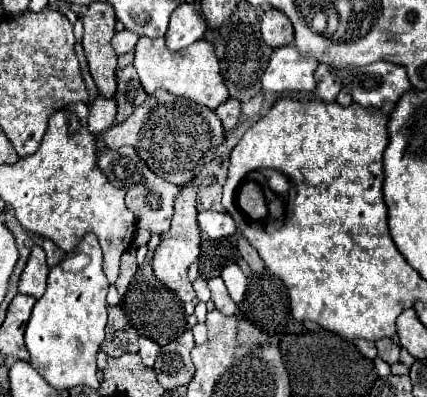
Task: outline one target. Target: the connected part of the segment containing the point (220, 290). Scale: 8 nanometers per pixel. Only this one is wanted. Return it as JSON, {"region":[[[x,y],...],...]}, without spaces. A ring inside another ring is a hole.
{"region":[[[210,278],[210,280],[208,280],[208,286],[210,286],[210,290],[212,290],[212,300],[214,300],[216,308],[218,308],[222,314],[226,314],[226,316],[236,314],[236,304],[234,304],[234,300],[230,298],[224,280],[222,280],[222,278]]]}

